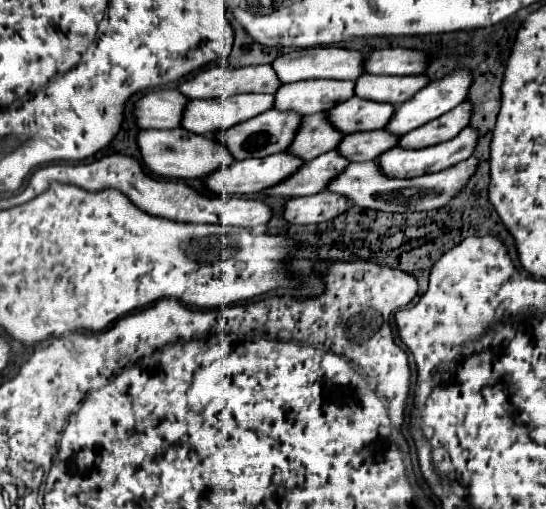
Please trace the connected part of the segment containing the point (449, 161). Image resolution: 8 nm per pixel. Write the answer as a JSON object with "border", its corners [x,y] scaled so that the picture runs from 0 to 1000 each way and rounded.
{"border":[[[852,250],[833,273],[822,273],[822,277],[815,277],[815,281],[789,285],[789,289],[778,289],[778,293],[767,293],[767,297],[764,297],[764,293],[753,297],[753,293],[716,289],[716,293],[709,293],[705,301],[698,301],[687,316],[690,316],[690,324],[705,336],[709,348],[720,348],[720,352],[756,352],[756,348],[767,348],[767,344],[811,336],[811,332],[819,332],[819,328],[837,324],[841,316],[859,312],[863,301],[866,301],[866,277],[874,277],[874,257]]]}

